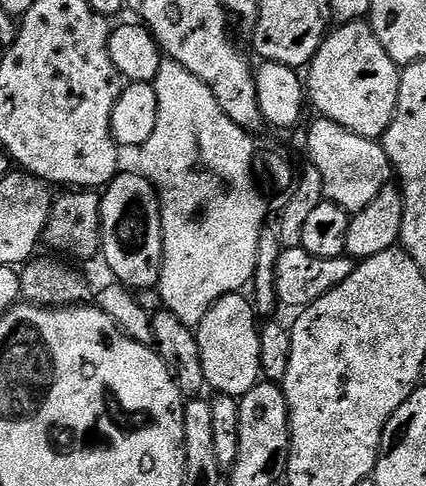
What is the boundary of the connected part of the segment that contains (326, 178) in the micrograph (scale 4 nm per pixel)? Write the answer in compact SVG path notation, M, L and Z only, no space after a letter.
M323 116L316 120L309 125L305 145L313 160L310 161L312 168L317 169L323 179L324 200L334 201L350 215L363 211L363 207L367 207L391 181L391 166L384 144L371 137L355 135L355 131L347 131L347 127Z

